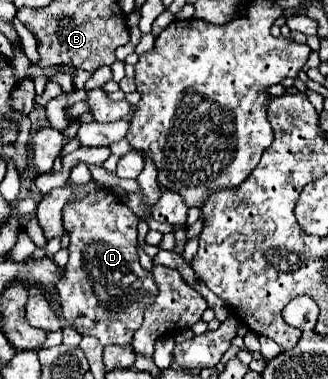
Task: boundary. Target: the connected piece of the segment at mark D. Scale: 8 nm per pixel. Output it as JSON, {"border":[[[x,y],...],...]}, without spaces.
{"border":[[[90,180],[84,186],[72,186],[72,196],[62,210],[62,218],[70,234],[70,258],[64,266],[64,280],[56,284],[64,322],[80,334],[98,338],[102,346],[130,344],[134,332],[142,326],[144,310],[158,292],[152,272],[146,272],[138,262],[138,216],[120,196],[108,188],[98,188]]]}

